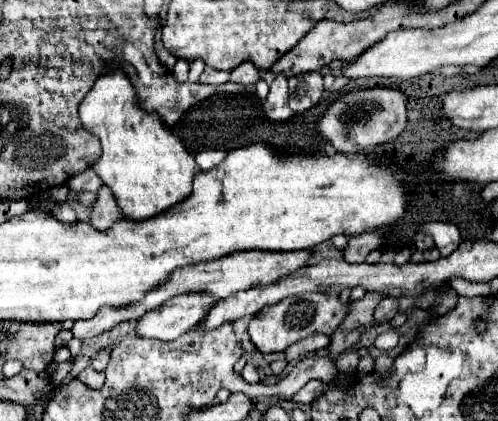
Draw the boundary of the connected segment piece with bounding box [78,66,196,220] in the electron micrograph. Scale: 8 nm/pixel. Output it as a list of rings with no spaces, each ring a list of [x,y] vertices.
[[[112,66],[96,78],[96,84],[80,102],[78,116],[82,126],[102,144],[102,156],[92,168],[112,188],[124,216],[144,220],[192,194],[192,178],[196,174],[194,156],[156,112],[140,106],[136,88],[132,88],[130,78],[120,66]]]

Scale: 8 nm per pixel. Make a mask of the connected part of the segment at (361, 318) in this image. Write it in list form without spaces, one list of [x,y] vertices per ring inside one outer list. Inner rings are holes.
[[[366,294],[364,298],[352,302],[350,308],[348,308],[348,316],[340,324],[340,330],[348,332],[348,330],[354,330],[358,326],[370,326],[374,308],[378,306],[378,302],[382,298],[384,298],[382,294]]]

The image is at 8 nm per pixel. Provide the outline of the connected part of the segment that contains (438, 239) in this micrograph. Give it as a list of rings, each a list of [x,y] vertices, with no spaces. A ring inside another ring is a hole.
[[[430,222],[421,226],[417,232],[430,234],[442,256],[448,256],[450,252],[454,252],[462,241],[459,229],[449,222]],[[446,246],[450,248],[446,250]]]

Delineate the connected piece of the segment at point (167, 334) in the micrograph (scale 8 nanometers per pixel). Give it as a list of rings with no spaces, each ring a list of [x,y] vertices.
[[[206,292],[174,296],[166,300],[160,308],[144,314],[138,320],[136,330],[142,338],[176,340],[180,334],[198,326],[216,302],[218,300]]]

